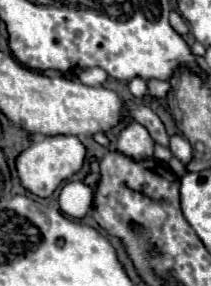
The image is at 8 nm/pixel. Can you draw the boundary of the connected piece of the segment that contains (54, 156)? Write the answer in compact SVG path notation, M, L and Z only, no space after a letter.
M46 136L30 144L26 150L18 154L16 170L18 170L20 184L28 192L40 198L48 198L64 180L68 180L72 174L76 174L82 168L84 156L86 156L86 148L82 146L82 142L76 136Z

